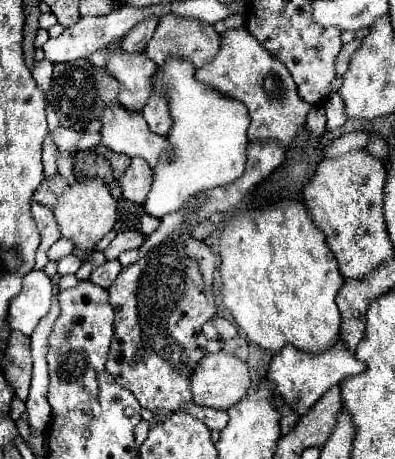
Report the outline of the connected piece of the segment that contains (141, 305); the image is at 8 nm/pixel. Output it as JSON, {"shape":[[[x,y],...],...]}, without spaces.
{"shape":[[[254,140],[248,144],[248,162],[242,178],[194,196],[186,206],[162,218],[160,228],[138,248],[140,260],[124,268],[118,280],[108,288],[114,306],[114,340],[110,346],[106,370],[114,380],[128,388],[142,408],[152,412],[176,412],[178,406],[192,402],[188,378],[204,356],[206,338],[202,326],[216,314],[214,296],[206,290],[198,264],[192,258],[178,258],[184,240],[198,220],[216,212],[232,212],[240,200],[262,182],[286,158],[286,148],[274,140]]]}

